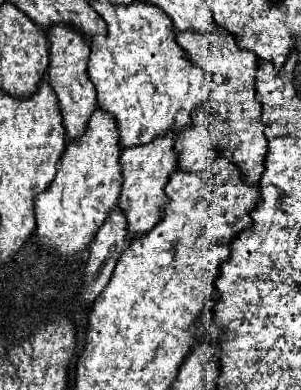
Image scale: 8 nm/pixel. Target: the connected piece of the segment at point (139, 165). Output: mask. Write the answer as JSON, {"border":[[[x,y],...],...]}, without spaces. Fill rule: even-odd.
{"border":[[[166,133],[146,145],[134,145],[122,151],[122,193],[118,199],[120,209],[126,213],[128,231],[132,237],[146,233],[146,229],[154,227],[162,219],[162,209],[168,201],[164,187],[170,179],[170,173],[178,169],[178,153],[174,153],[174,133]]]}

